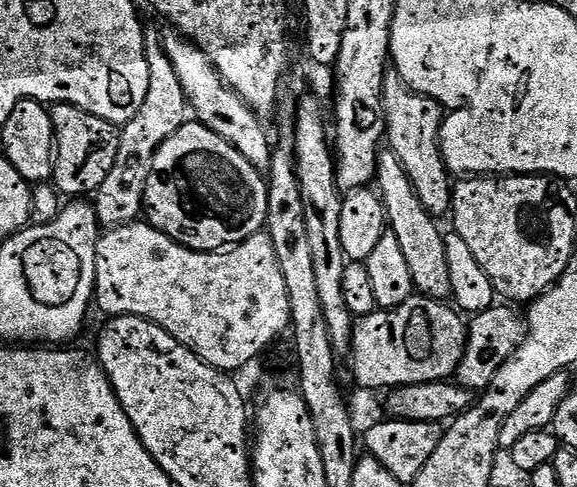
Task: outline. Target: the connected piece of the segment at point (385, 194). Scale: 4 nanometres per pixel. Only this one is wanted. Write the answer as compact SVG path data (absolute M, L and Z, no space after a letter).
M379 150L376 191L382 200L382 208L386 211L388 230L400 241L400 249L404 253L404 262L408 265L408 273L414 282L414 290L419 296L430 301L446 301L451 298L450 278L448 277L448 261L446 257L446 241L443 232L438 232L435 218L426 212L422 202L416 197L404 167L394 151Z

